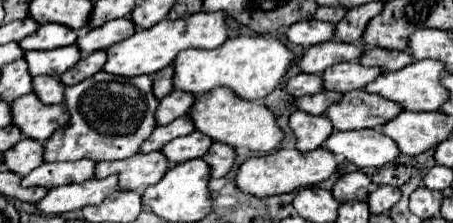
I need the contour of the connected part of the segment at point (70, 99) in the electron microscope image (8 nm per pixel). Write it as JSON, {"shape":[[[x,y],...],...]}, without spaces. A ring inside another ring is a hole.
{"shape":[[[96,72],[88,80],[68,86],[62,104],[70,114],[70,124],[66,124],[66,128],[58,128],[58,132],[44,142],[44,162],[74,162],[82,158],[94,162],[124,160],[134,156],[140,144],[156,128],[154,112],[158,108],[158,100],[152,94],[150,76],[122,78]]]}

